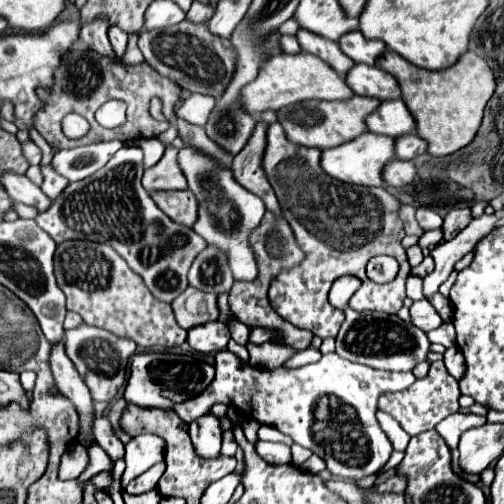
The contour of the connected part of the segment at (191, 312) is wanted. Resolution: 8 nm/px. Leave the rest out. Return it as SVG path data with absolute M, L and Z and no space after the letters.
M188 286L174 302L172 310L176 316L176 322L190 330L190 326L206 324L210 320L218 320L218 306L216 306L216 294L214 292L202 292Z

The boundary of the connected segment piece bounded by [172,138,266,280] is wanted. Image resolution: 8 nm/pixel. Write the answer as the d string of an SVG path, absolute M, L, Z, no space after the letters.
M176 138L172 144L180 150L178 162L182 172L186 174L188 188L198 198L198 220L194 222L194 232L200 234L208 242L208 246L218 246L218 250L226 250L234 280L254 280L258 268L248 236L260 224L262 214L266 212L264 202L256 194L242 188L236 182L234 174L230 174L230 168L220 166L208 154L198 154L198 150L186 146L182 138Z

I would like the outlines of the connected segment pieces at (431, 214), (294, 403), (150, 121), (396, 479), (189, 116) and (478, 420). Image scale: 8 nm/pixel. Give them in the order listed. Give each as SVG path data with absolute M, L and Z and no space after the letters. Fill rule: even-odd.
M418 208L416 210L416 220L420 224L422 230L434 230L434 228L440 228L442 226L442 218L438 212L430 210L430 208Z
M220 350L216 354L214 366L216 366L216 376L214 376L212 384L202 394L198 394L198 396L194 396L194 398L172 408L184 422L188 422L188 424L194 422L196 418L204 416L218 402L228 404L228 406L236 406L238 410L248 410L250 416L258 424L274 426L282 434L290 436L296 444L318 454L326 462L326 468L334 476L348 478L348 480L354 480L354 482L358 482L366 476L378 474L386 466L386 462L388 462L388 458L394 450L390 446L390 440L386 438L384 430L378 426L378 420L376 420L378 398L384 392L406 390L416 380L412 372L374 370L374 368L344 360L338 354L324 354L322 360L314 362L314 364L300 366L300 368L282 366L282 368L276 368L276 370L266 370L266 368L254 368L250 362L242 362L242 358L238 358L230 350Z
M70 50L70 54L66 54L66 58L62 58L62 66L58 66L58 74L54 74L54 86L50 86L50 94L46 94L46 90L38 90L38 94L42 94L42 98L46 98L46 106L42 106L42 110L38 110L38 114L34 116L34 128L44 136L44 140L52 146L52 148L74 148L74 146L82 146L82 144L92 144L92 142L102 142L102 140L138 140L138 138L156 138L160 136L168 126L170 126L170 118L174 116L174 104L178 100L180 88L170 82L168 78L162 78L150 64L140 62L136 66L126 66L122 62L122 58L106 58L102 54L94 54L94 50ZM152 98L160 98L162 100L162 114L164 114L164 122L158 122L150 116L150 100ZM108 100L124 100L128 104L128 120L122 128L102 128L96 120L94 120L94 112ZM68 112L76 112L82 114L84 118L88 118L90 122L90 132L88 136L80 138L80 140L70 140L64 136L62 132L62 118Z
M395 475L375 487L375 490L379 493L404 493L405 488L406 478L401 475Z
M190 94L190 98L184 100L182 108L178 110L178 118L186 118L192 124L204 126L206 118L210 116L210 110L214 108L214 98L208 94Z
M450 414L450 418L444 418L436 430L438 434L448 442L448 448L454 450L458 446L458 440L462 436L462 432L470 430L470 428L476 428L476 426L482 426L486 424L486 418L484 416L474 416L474 414Z

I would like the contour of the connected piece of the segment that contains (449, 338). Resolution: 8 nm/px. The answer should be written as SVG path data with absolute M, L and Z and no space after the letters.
M442 324L442 326L438 326L438 330L432 330L432 332L428 332L428 338L430 338L430 342L436 342L436 344L442 344L442 346L446 346L446 348L450 348L450 346L454 346L454 326L452 324Z

